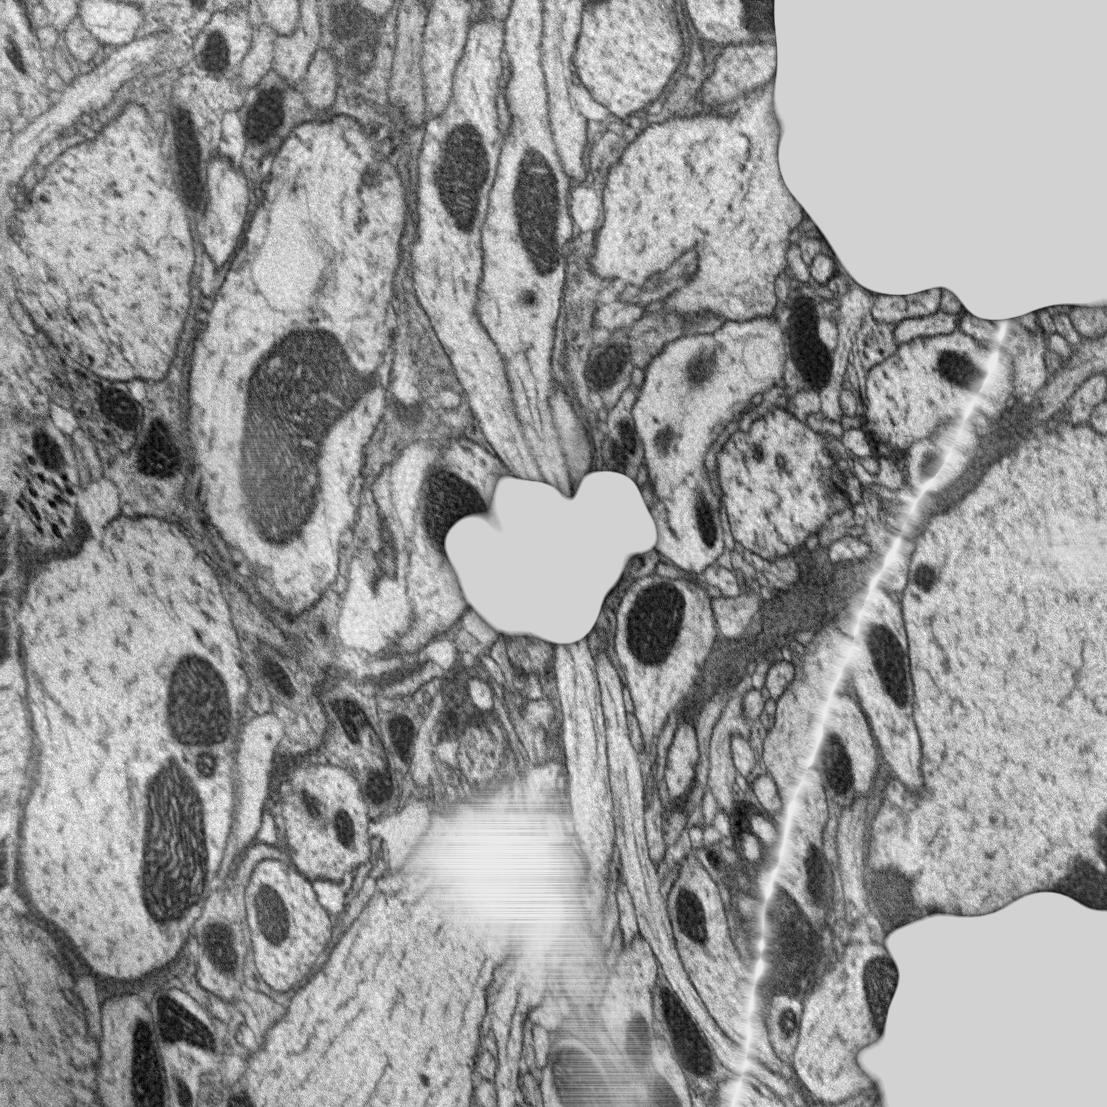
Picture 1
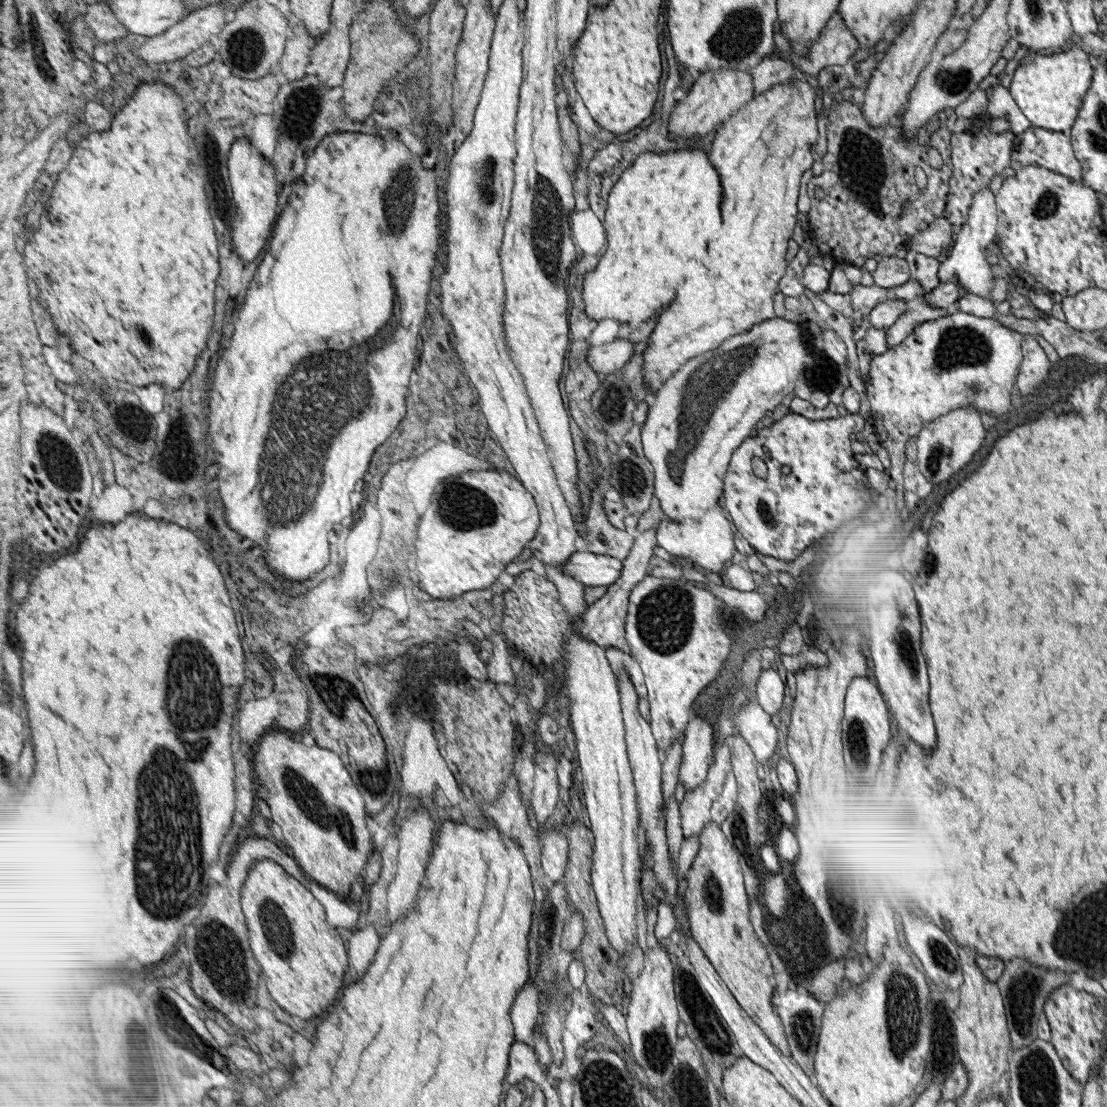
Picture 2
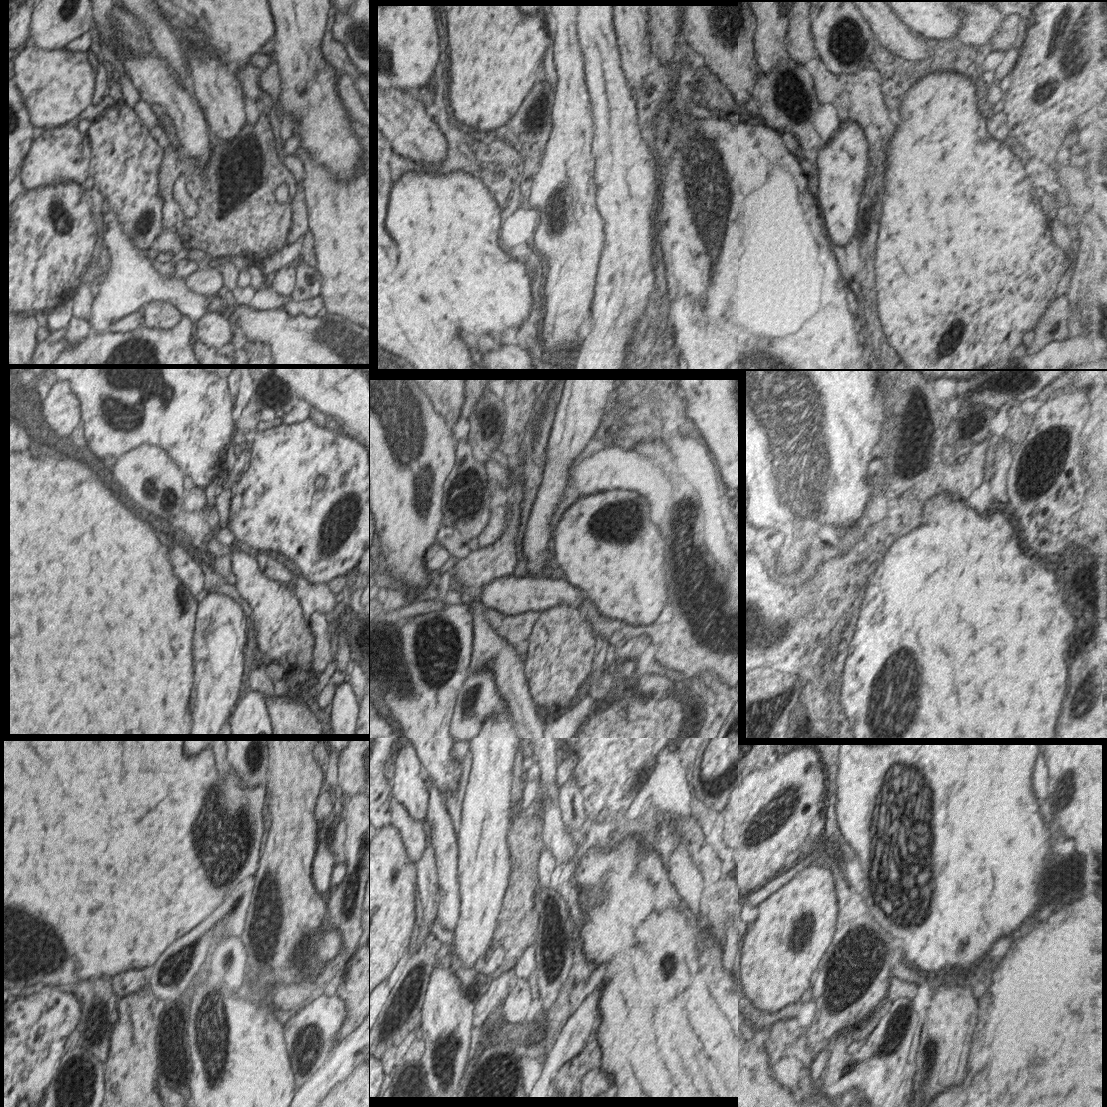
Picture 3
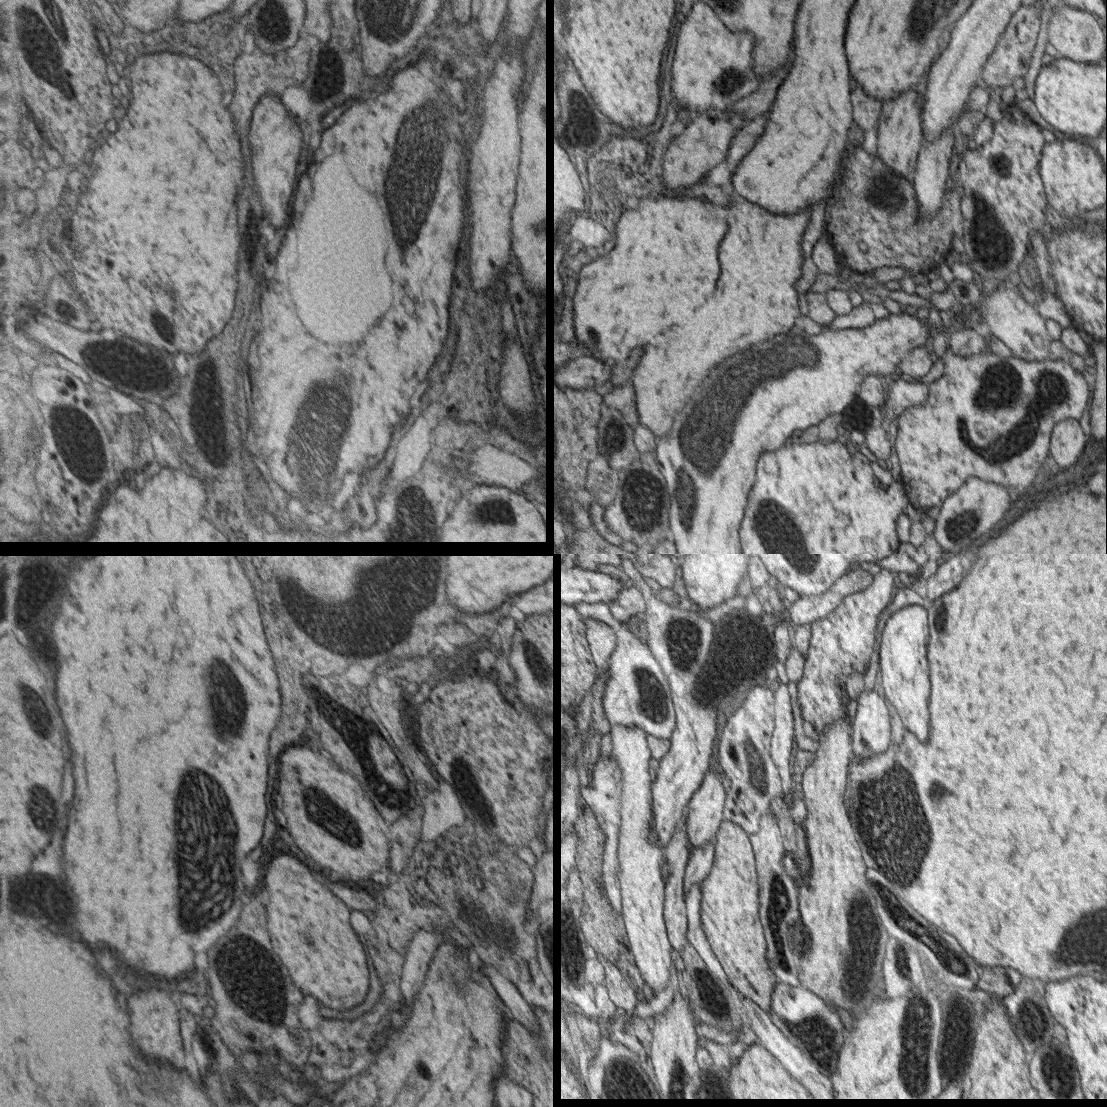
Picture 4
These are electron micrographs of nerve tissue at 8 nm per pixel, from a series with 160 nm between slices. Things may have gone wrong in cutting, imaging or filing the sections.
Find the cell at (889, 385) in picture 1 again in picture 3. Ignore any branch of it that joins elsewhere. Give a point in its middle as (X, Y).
(145, 388)

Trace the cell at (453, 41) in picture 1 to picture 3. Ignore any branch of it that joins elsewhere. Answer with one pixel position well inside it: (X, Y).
(629, 14)

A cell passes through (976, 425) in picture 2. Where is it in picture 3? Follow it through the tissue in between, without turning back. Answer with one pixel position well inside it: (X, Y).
(146, 475)

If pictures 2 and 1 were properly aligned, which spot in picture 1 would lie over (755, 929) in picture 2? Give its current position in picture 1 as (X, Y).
(743, 956)

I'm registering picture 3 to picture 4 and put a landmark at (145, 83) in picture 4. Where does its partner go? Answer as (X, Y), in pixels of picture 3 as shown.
(959, 95)

